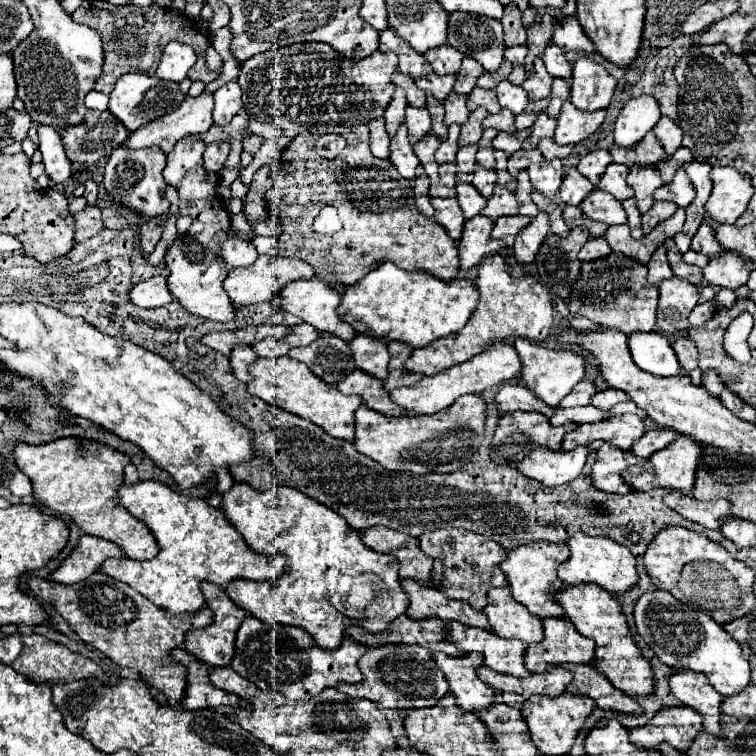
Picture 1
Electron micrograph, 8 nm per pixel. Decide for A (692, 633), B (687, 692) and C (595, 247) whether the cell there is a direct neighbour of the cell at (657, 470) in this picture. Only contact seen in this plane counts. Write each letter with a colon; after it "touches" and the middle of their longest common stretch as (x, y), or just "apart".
A: apart
B: apart
C: apart

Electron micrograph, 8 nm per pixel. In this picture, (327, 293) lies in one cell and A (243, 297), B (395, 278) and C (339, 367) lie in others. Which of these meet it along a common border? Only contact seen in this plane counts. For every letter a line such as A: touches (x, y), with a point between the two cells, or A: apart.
A: touches (295, 281)
B: touches (343, 319)
C: touches (335, 336)

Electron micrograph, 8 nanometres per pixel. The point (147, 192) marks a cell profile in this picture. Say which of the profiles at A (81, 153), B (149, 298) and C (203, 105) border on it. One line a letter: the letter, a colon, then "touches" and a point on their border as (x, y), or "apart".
A: touches (113, 150)
B: apart
C: touches (144, 148)

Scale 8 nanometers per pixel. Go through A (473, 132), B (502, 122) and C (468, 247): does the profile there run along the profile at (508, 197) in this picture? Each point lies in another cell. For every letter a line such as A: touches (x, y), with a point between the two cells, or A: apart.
A: apart
B: apart
C: touches (487, 216)

